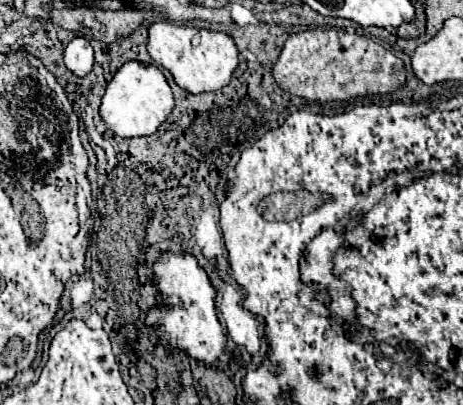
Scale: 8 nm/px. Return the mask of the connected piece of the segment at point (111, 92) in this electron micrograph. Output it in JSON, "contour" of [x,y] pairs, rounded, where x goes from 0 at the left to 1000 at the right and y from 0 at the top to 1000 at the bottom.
{"contour":[[[279,151],[244,185],[240,205],[227,220],[218,254],[218,289],[231,314],[257,338],[309,338],[330,333],[343,309],[361,294],[378,259],[374,225],[352,185],[352,175],[335,160],[313,160],[300,151]]]}

